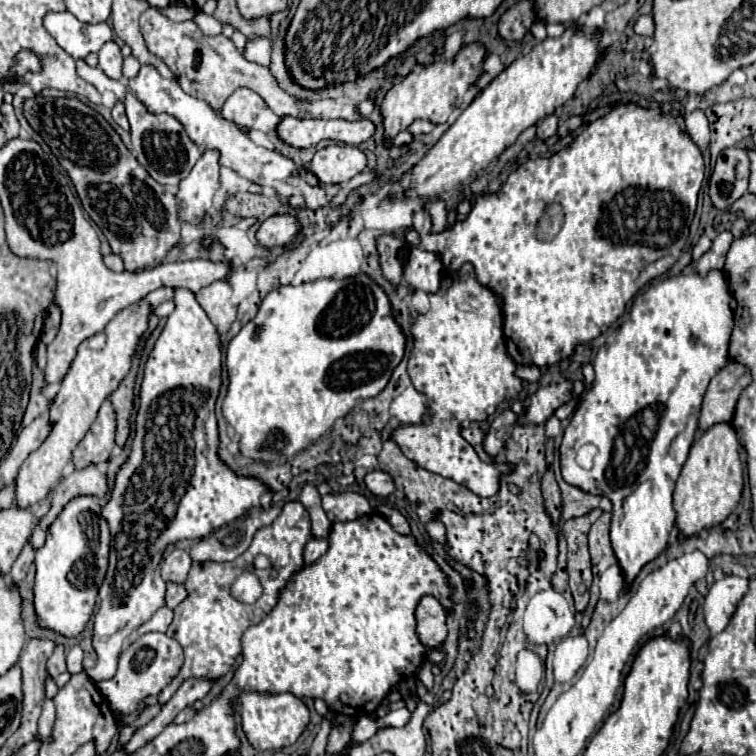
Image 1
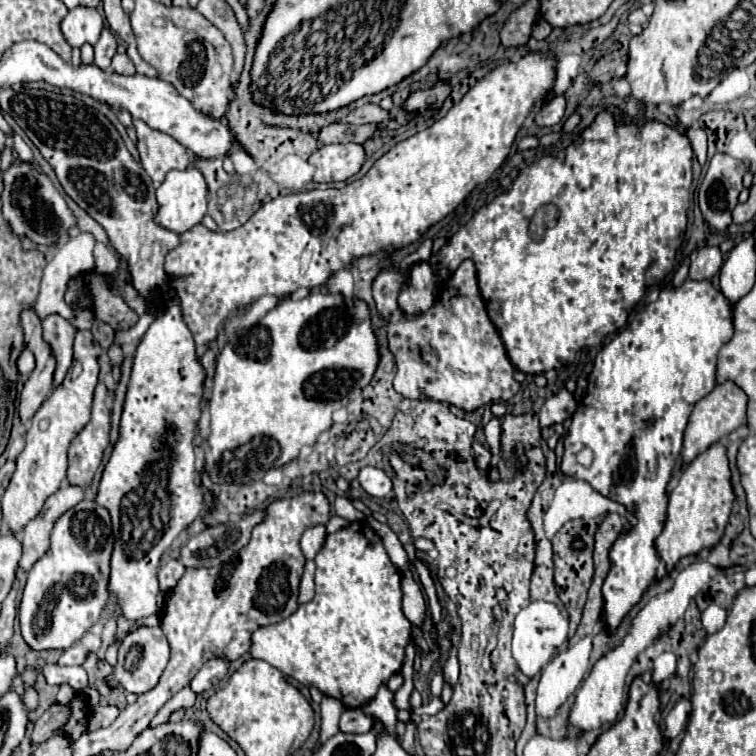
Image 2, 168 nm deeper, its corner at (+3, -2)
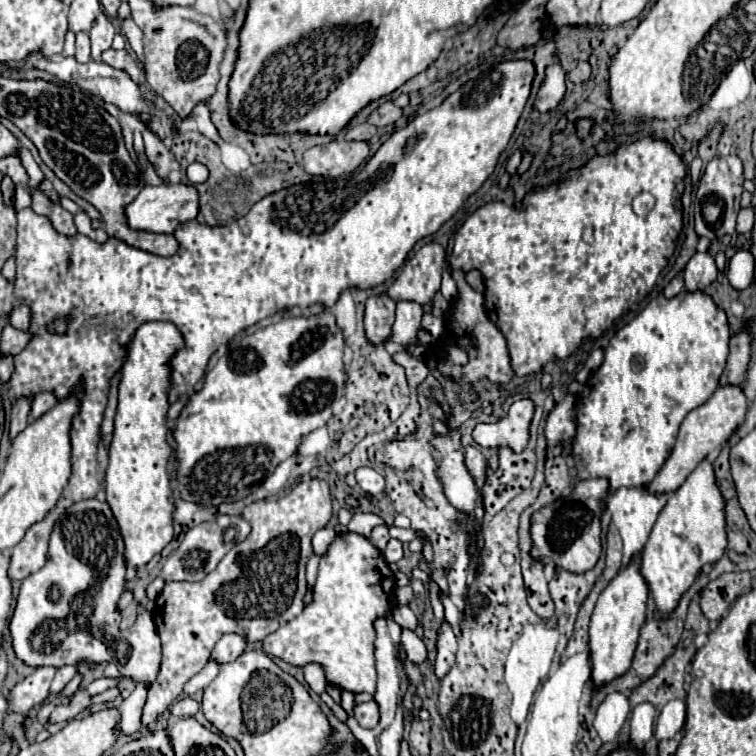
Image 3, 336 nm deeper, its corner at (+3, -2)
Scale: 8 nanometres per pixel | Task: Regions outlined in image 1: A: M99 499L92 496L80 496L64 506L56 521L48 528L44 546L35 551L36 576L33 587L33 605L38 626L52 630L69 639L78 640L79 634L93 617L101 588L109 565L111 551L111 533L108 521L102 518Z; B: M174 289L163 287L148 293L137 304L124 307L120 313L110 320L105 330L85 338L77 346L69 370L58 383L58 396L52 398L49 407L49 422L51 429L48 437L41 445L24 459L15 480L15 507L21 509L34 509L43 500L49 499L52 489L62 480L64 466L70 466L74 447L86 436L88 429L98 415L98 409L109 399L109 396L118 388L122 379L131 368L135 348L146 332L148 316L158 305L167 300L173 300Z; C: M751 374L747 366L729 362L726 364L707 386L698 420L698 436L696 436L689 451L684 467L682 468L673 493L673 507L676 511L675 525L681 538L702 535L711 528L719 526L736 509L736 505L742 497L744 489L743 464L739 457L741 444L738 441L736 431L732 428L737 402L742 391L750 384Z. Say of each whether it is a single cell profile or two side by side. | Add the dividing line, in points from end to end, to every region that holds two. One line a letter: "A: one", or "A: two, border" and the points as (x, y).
A: one
B: one
C: two, border (730, 423), (715, 423), (700, 433)

